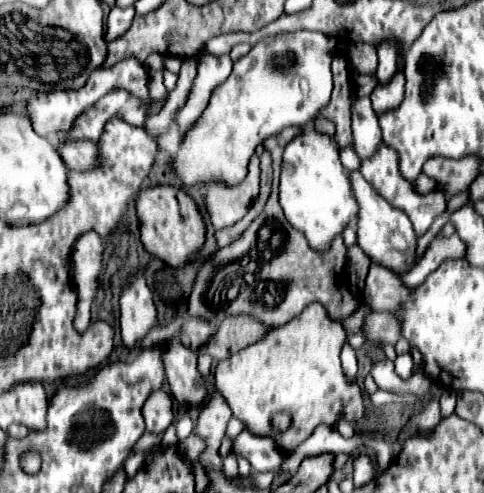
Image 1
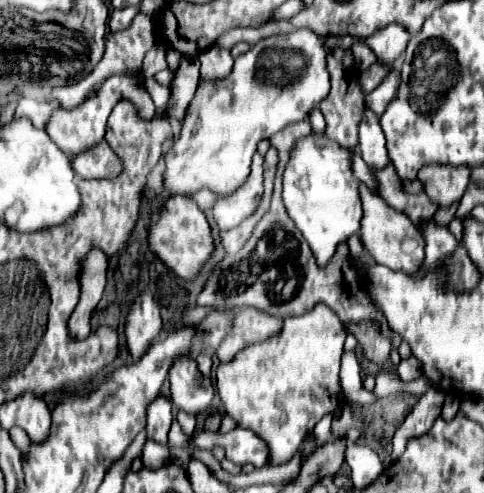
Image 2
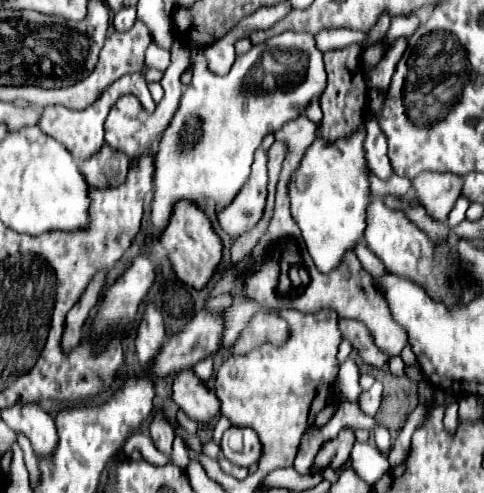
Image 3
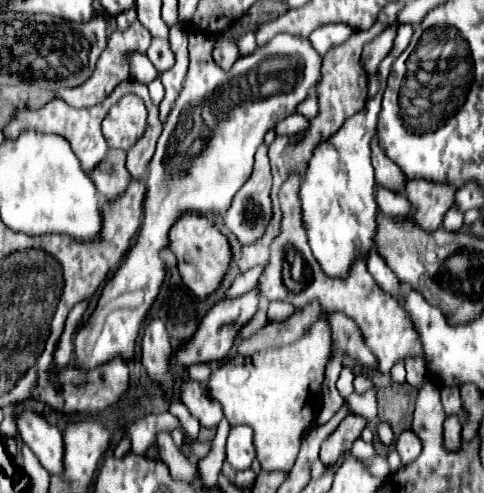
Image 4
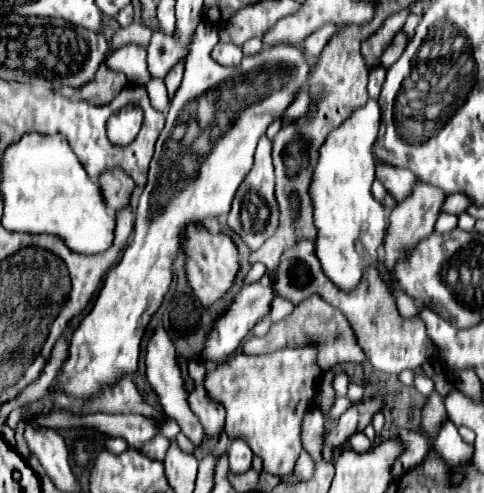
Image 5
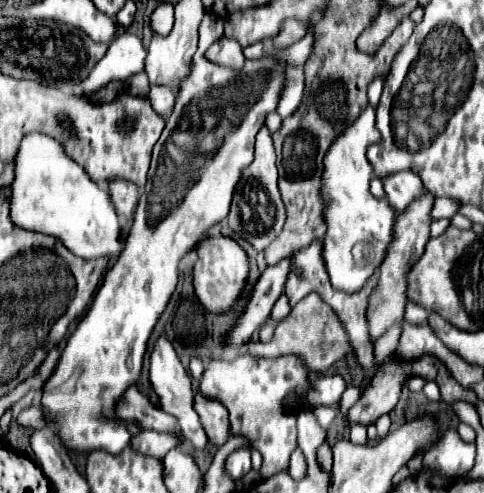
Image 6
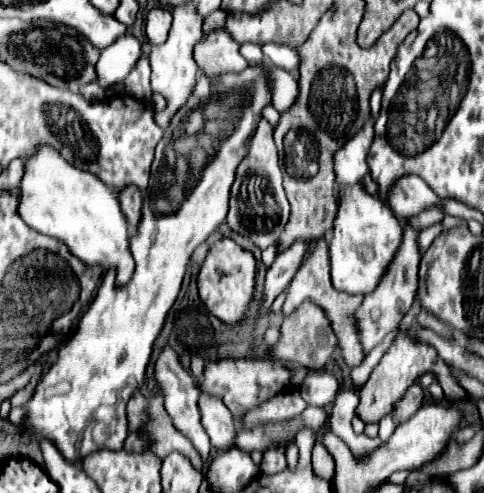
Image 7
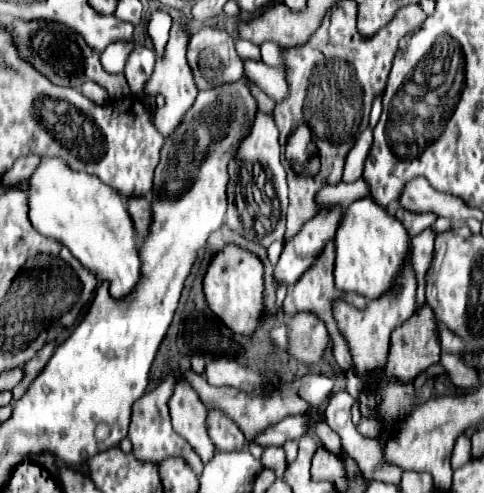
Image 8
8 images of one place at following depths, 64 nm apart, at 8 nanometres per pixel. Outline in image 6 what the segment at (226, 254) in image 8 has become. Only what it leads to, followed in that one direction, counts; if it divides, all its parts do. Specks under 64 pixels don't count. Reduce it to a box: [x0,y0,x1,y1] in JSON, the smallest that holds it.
[192,236,248,312]

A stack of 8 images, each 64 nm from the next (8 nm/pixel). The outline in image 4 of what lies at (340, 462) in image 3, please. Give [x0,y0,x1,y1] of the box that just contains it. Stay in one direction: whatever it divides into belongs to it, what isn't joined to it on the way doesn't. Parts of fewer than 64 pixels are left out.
[320,414,366,466]

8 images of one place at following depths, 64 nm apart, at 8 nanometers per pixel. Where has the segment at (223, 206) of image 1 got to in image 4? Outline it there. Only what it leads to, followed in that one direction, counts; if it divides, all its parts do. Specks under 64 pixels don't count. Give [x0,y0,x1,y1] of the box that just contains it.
[224,144,272,242]

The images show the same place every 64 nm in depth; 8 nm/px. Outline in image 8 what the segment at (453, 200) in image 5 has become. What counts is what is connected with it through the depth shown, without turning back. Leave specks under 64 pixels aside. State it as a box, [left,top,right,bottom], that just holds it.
[394,210,436,236]

